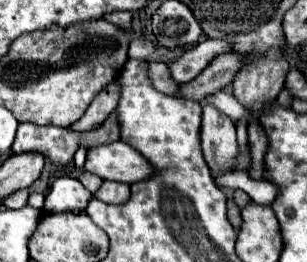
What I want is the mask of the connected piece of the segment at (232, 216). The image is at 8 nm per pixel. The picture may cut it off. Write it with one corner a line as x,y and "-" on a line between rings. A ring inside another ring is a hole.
227,200
227,218
229,218
231,226
235,230
239,230
239,226
241,226
241,210
233,200

